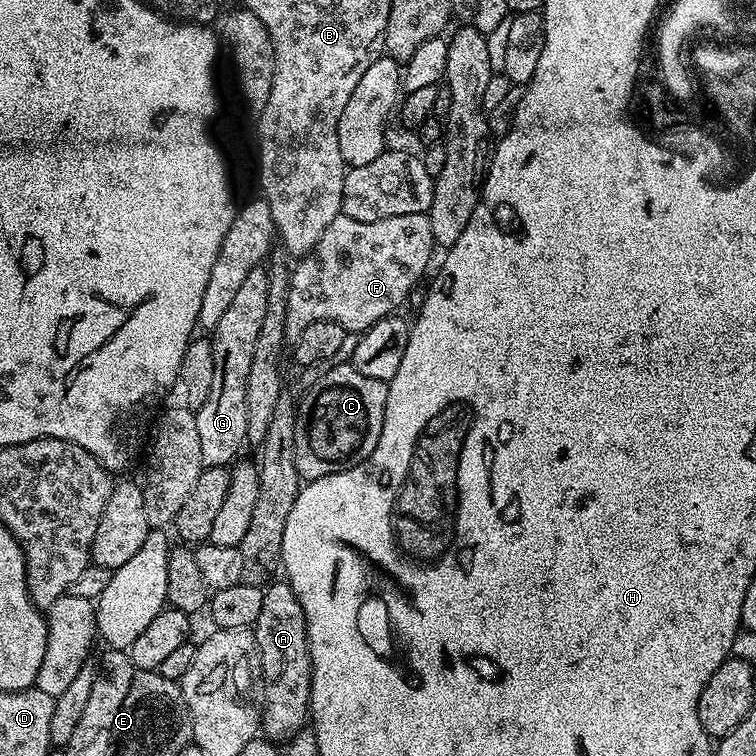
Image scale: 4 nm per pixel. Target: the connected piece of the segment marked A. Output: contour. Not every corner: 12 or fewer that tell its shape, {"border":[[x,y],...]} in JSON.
{"border":[[287,582],[264,588],[254,631],[273,742],[310,720],[312,650]]}

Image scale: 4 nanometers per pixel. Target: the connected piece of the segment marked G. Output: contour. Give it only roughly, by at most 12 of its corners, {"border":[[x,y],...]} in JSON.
{"border":[[250,274],[211,329],[214,382],[195,409],[202,462],[248,439],[246,378],[268,274]]}

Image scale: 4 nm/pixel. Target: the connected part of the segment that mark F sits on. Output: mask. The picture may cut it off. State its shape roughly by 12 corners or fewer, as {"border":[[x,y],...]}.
{"border":[[427,212],[343,214],[291,269],[285,341],[359,334],[432,260]]}

